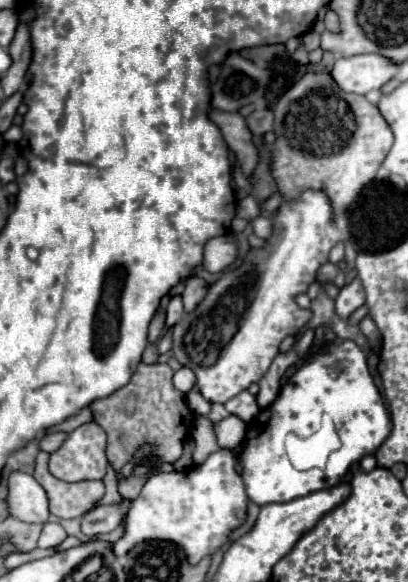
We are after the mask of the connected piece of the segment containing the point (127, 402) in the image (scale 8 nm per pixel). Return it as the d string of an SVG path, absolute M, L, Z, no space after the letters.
M140 363L128 385L124 385L122 389L114 391L112 395L98 399L90 405L90 409L94 411L94 421L108 435L106 455L108 455L110 465L116 471L118 491L120 491L122 499L134 501L134 497L138 497L142 485L154 475L154 471L148 471L142 477L138 477L134 473L130 477L122 475L122 467L126 463L134 461L134 455L142 445L150 445L150 451L140 461L136 461L136 465L142 465L142 463L146 463L146 459L156 457L158 461L154 463L154 467L160 467L164 463L178 461L182 455L182 445L184 445L184 439L190 435L194 417L184 401L184 393L178 393L174 389L172 375L174 375L174 371L166 363L154 363L154 365Z

